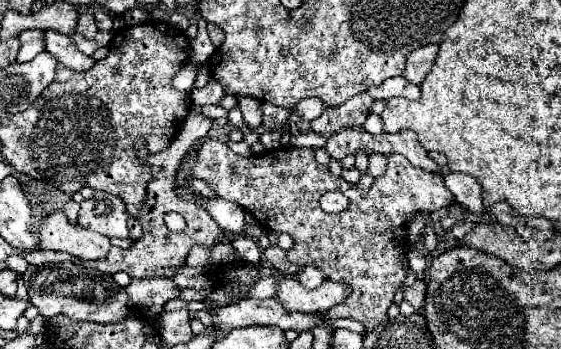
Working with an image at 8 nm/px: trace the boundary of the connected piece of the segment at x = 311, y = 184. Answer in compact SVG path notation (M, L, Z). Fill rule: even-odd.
M205 140L205 142L203 142L203 146L199 148L197 164L195 164L195 168L193 168L193 176L195 176L195 178L201 178L201 180L207 180L207 182L213 186L213 190L217 192L217 196L219 196L219 198L223 198L223 200L231 200L231 202L237 202L239 206L243 206L245 210L249 210L249 212L257 218L257 222L259 222L263 228L269 228L269 230L275 230L275 232L285 232L285 234L289 234L289 236L293 238L293 242L295 242L295 246L293 246L291 250L287 250L287 260L289 260L289 262L299 264L299 266L307 266L307 264L317 266L317 268L321 268L321 270L323 270L323 274L325 274L331 282L347 284L347 286L349 286L349 294L351 294L351 296L349 296L347 300L343 300L341 304L333 306L331 310L327 310L327 314L325 314L325 316L327 316L327 318L353 318L353 320L357 320L357 322L361 322L361 324L365 326L365 332L373 332L379 324L383 324L383 322L387 320L387 308L393 304L393 296L395 296L397 288L403 284L403 280L405 280L405 278L407 278L407 274L409 274L407 252L409 252L411 244L409 244L409 238L407 238L407 218L409 218L413 212L417 212L417 210L435 212L435 210L445 208L445 206L449 206L449 204L453 204L453 202L455 202L455 196L445 188L443 178L441 178L439 174L435 174L435 172L425 172L425 170L421 170L421 168L415 168L413 164L409 164L409 160L405 160L405 158L403 158L403 156L399 156L399 154L389 154L389 156L387 156L387 170L385 170L385 174L383 174L383 176L379 176L379 178L375 178L369 190L361 190L357 184L351 184L351 182L343 180L341 176L333 176L333 174L329 172L329 168L327 168L327 166L317 164L317 162L315 162L315 158L313 158L313 150L311 150L311 148L283 146L283 148L271 148L271 150L265 150L265 152L261 152L261 154L251 154L251 156L243 158L243 156L233 154L233 152L229 150L229 146L227 146L225 142L221 142L221 140ZM329 190L341 192L341 194L349 200L347 210L343 210L343 212L339 212L339 214L327 214L327 212L323 212L323 210L321 210L321 206L319 206L319 198L321 198L325 192L329 192Z

